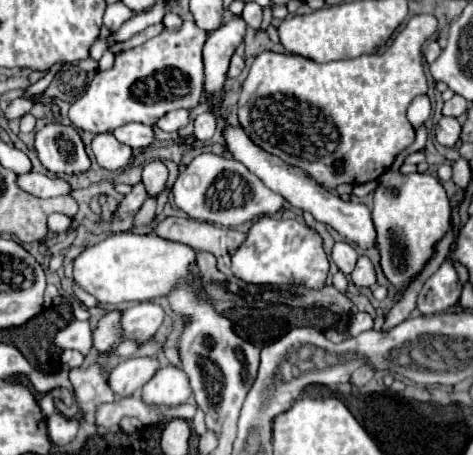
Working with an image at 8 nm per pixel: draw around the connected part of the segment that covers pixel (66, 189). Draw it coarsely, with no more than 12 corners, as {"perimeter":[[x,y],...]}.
{"perimeter":[[20,174],[18,186],[38,196],[66,196],[70,184],[58,176]]}

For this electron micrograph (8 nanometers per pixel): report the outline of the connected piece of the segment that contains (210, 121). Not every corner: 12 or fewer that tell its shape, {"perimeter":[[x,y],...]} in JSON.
{"perimeter":[[210,110],[196,116],[194,136],[208,142],[216,130]]}

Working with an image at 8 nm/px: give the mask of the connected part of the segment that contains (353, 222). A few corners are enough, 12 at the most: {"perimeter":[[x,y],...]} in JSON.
{"perimeter":[[226,126],[226,150],[292,206],[362,250],[372,214]]}

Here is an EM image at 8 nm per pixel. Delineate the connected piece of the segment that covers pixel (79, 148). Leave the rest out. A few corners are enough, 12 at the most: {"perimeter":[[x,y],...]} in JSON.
{"perimeter":[[50,122],[36,132],[40,162],[52,172],[90,168],[74,126]]}

